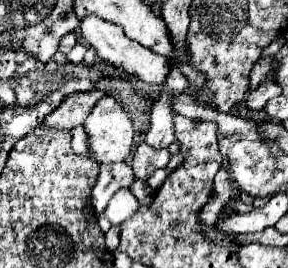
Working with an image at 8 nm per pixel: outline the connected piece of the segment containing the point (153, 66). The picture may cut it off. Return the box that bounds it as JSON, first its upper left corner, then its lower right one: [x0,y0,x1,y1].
[81,16,171,84]

